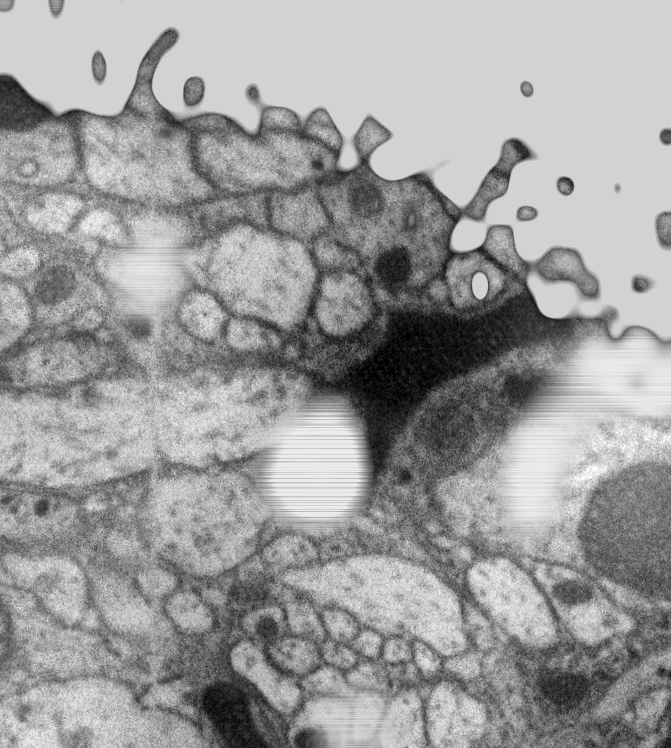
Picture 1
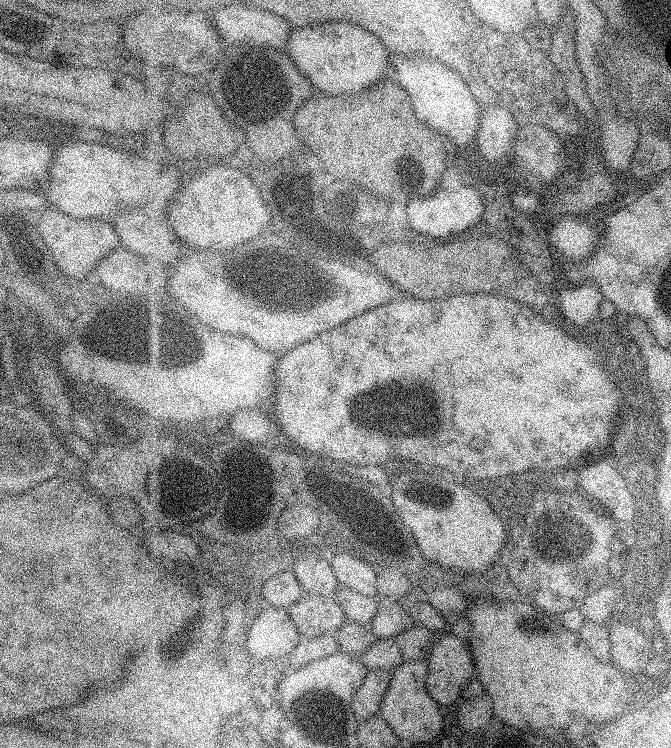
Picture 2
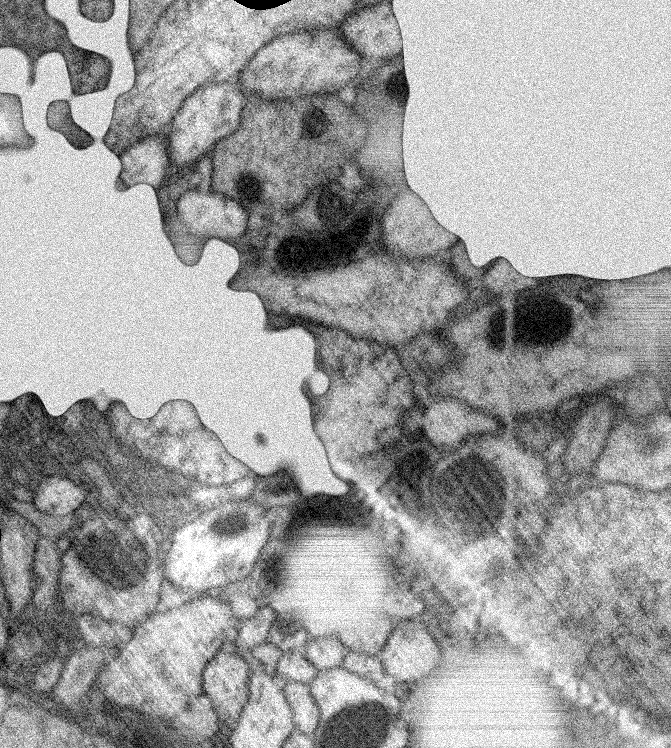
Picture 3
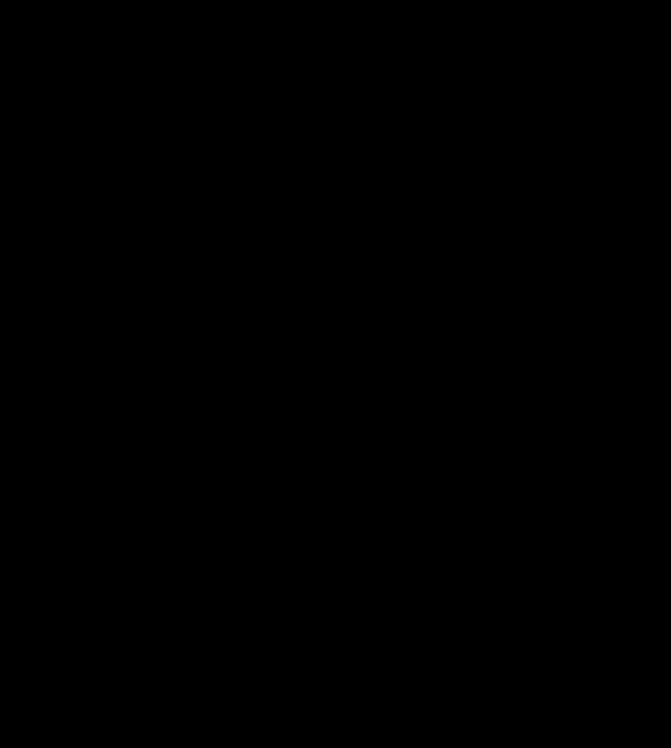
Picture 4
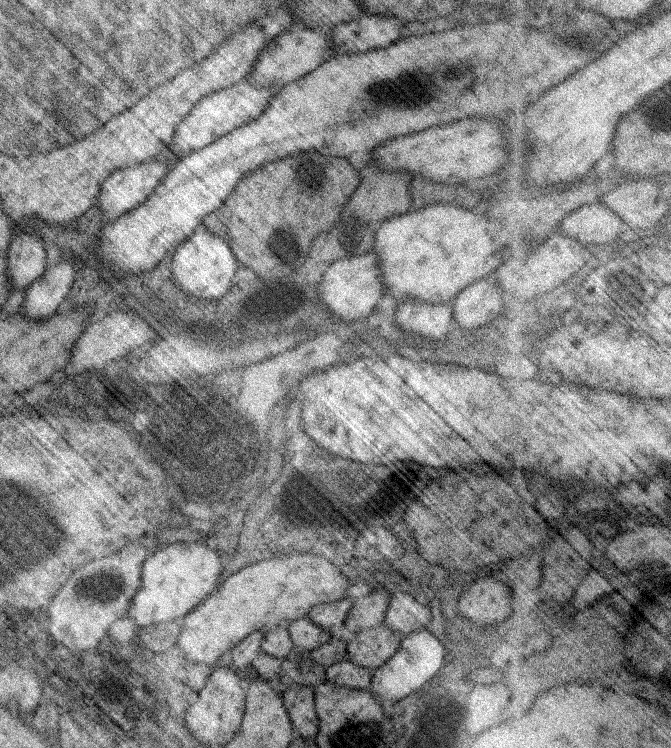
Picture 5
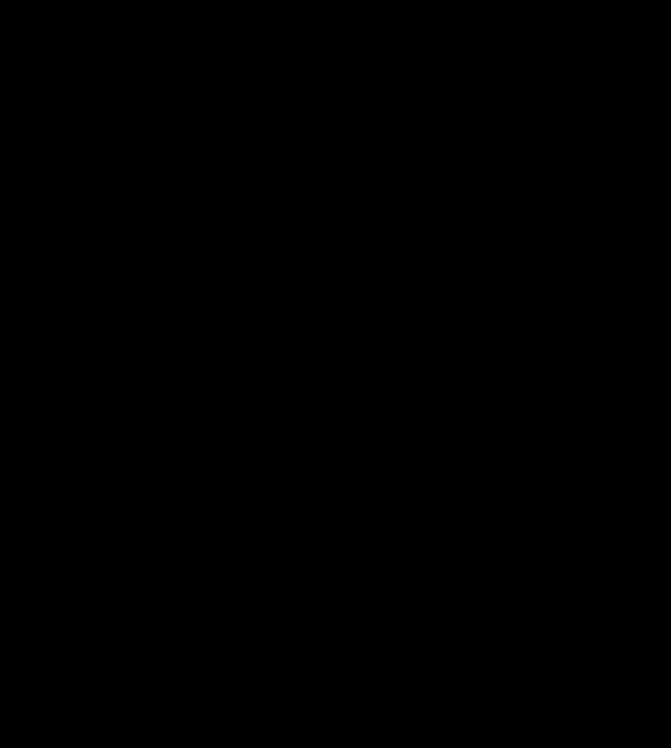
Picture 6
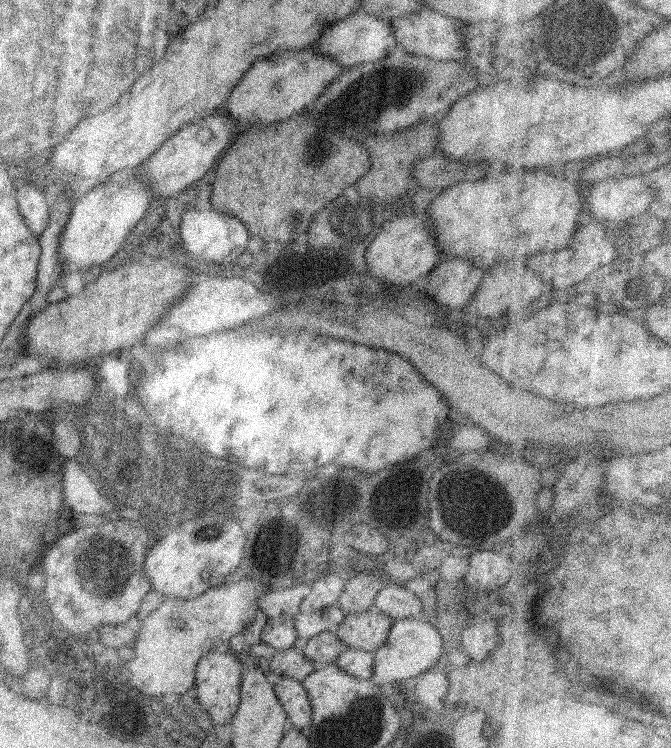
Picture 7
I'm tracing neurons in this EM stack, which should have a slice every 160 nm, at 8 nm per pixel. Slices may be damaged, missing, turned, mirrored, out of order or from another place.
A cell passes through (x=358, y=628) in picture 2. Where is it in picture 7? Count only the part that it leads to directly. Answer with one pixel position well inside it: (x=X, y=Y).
(x=322, y=650)

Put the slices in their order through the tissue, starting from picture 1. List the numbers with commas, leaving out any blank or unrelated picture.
1, 5, 7, 3, 2

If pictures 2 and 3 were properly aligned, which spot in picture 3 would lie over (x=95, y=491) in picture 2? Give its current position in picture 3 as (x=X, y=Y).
(x=568, y=484)

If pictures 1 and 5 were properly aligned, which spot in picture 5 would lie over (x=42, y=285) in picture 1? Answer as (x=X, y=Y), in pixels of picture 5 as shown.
(x=628, y=285)

